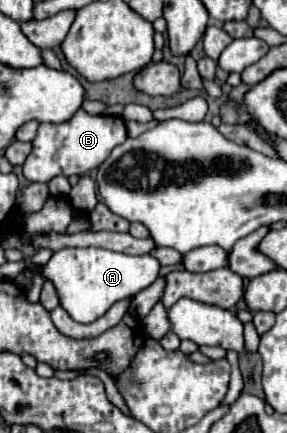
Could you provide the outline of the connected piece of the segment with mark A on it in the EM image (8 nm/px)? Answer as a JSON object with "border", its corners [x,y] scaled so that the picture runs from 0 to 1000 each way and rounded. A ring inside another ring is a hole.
{"border":[[[216,573],[188,582],[153,614],[98,605],[98,619],[139,624],[139,633],[188,656],[209,707],[244,725],[244,734],[286,748],[314,748],[362,730],[397,697],[453,688],[474,674],[516,665],[551,642],[557,610],[537,591],[516,587],[453,591],[362,573]]]}

